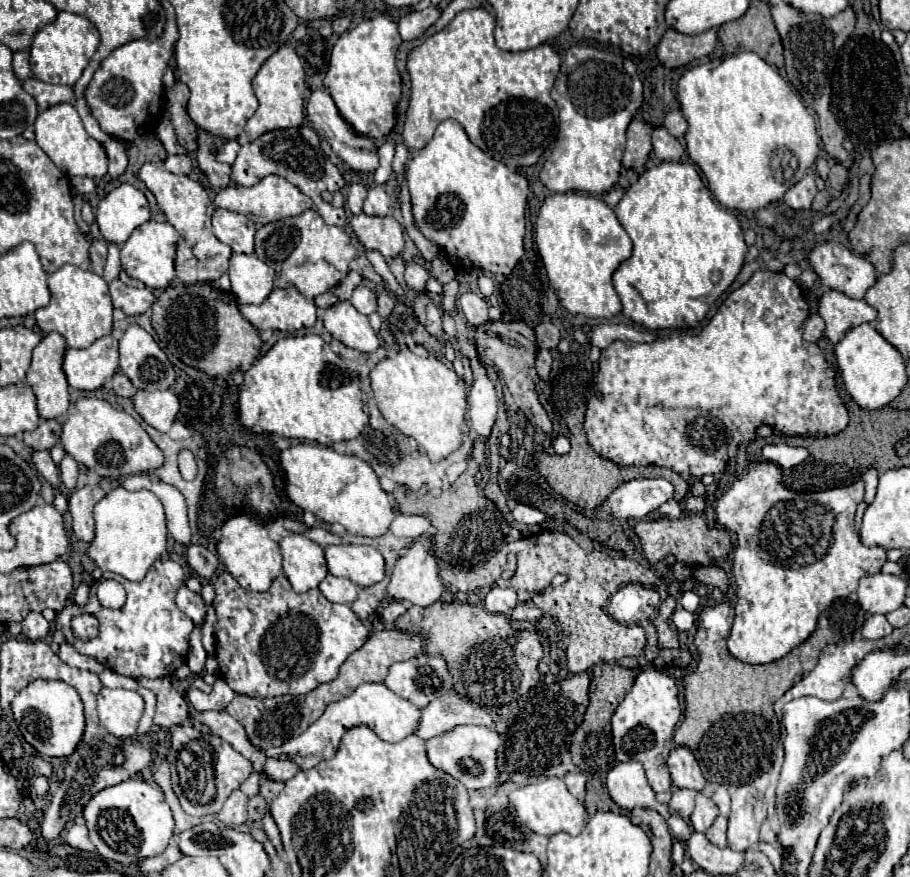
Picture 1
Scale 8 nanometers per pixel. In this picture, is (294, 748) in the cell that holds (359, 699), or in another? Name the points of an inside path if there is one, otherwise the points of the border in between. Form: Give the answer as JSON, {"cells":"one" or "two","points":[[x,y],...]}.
{"cells":"one","points":[[323,721]]}

